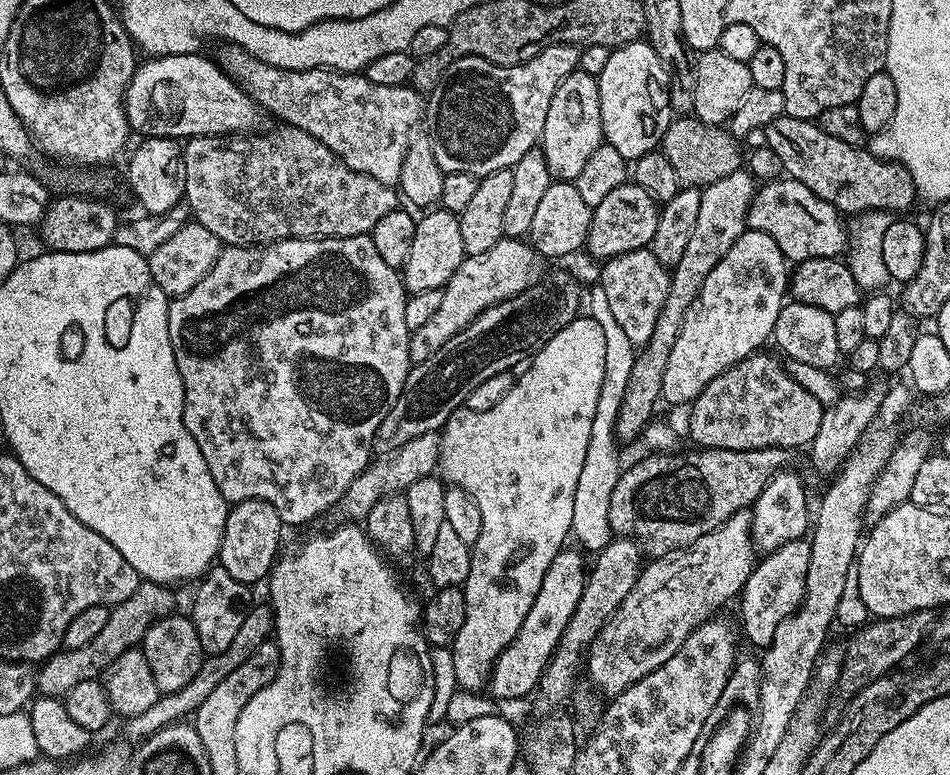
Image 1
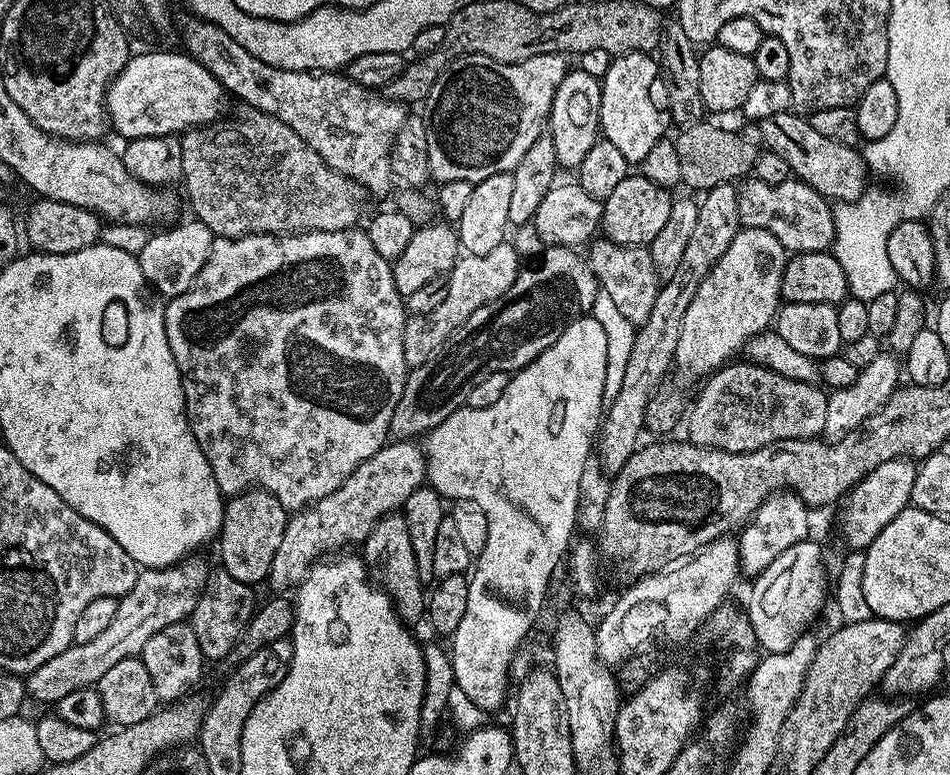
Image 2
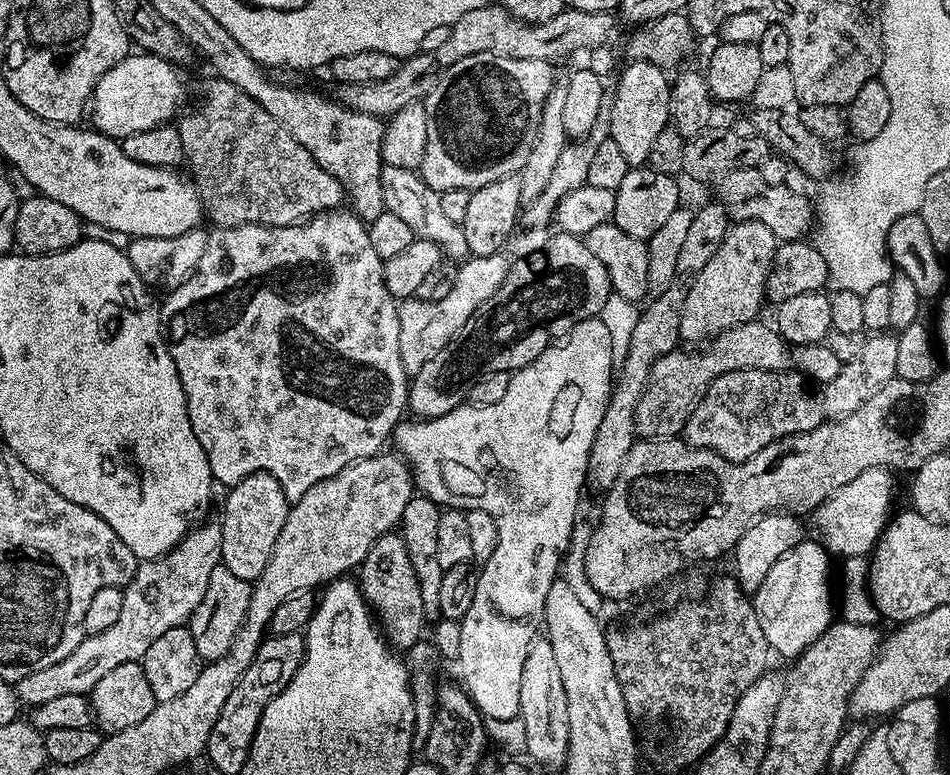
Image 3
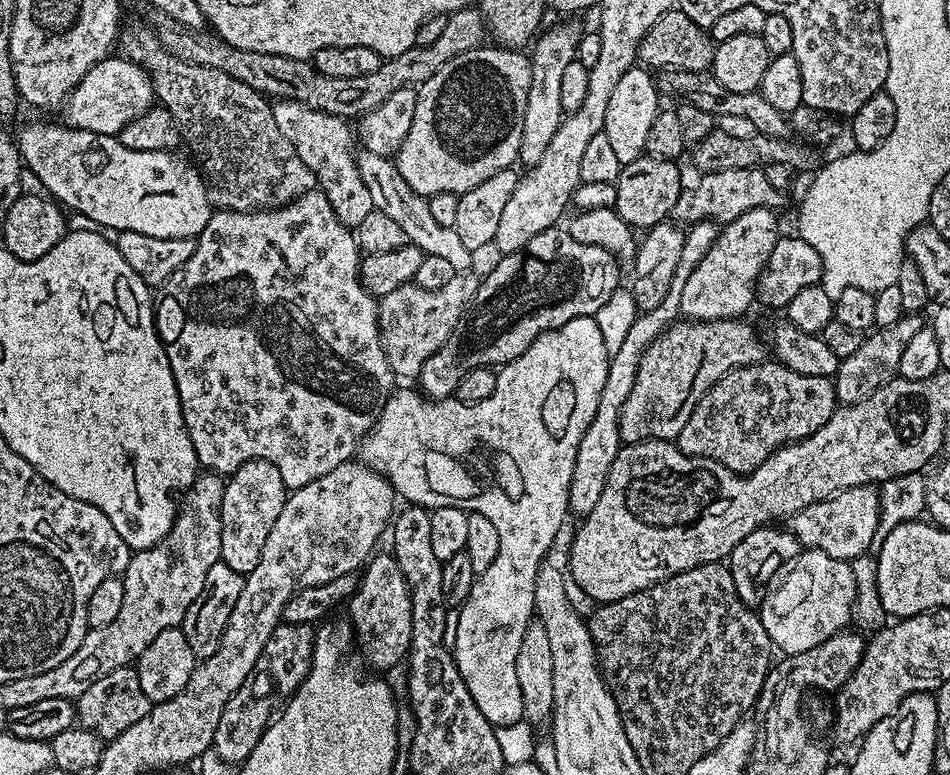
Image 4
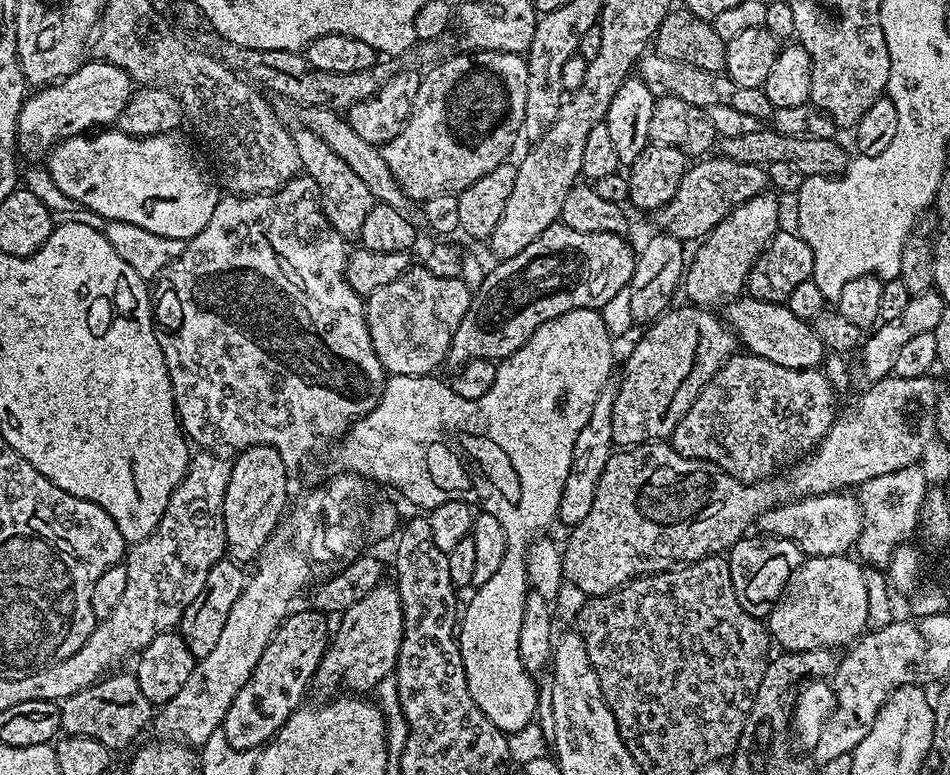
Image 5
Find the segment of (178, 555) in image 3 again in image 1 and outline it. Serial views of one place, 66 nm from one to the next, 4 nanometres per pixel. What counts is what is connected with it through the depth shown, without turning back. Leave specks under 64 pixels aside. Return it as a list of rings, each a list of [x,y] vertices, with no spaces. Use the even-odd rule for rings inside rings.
[[[141,582],[138,590],[134,590],[134,594],[126,598],[126,602],[115,605],[109,611],[106,627],[98,633],[98,638],[94,638],[94,642],[89,642],[78,650],[69,648],[57,650],[39,665],[36,673],[39,695],[62,698],[81,682],[90,682],[103,677],[104,672],[114,662],[114,658],[118,658],[126,650],[137,647],[143,641],[146,630],[152,625],[153,620],[160,620],[173,611],[172,592],[171,587],[163,584]]]

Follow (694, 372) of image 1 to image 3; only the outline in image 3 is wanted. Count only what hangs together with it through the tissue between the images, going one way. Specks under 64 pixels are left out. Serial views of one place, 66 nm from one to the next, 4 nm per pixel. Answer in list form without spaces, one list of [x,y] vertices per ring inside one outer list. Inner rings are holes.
[[[741,220],[733,223],[729,227],[726,238],[722,242],[722,246],[718,246],[718,254],[714,254],[714,258],[710,258],[710,262],[706,262],[706,266],[702,266],[702,270],[698,274],[698,278],[694,278],[694,282],[690,286],[690,294],[686,294],[686,306],[682,306],[682,322],[680,323],[680,338],[681,341],[687,340],[704,340],[700,342],[708,342],[713,338],[719,338],[726,332],[732,331],[739,324],[749,324],[751,320],[757,319],[761,315],[760,307],[766,304],[766,293],[768,290],[768,275],[775,264],[776,250],[778,241],[776,236],[770,230],[770,226],[764,226],[762,222],[754,222],[753,220]]]

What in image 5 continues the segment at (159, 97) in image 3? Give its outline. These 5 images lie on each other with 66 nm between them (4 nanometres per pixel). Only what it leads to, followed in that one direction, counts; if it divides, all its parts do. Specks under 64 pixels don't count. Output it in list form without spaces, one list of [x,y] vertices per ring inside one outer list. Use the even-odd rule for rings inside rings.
[[[99,58],[89,59],[74,74],[33,91],[25,99],[22,114],[18,114],[16,147],[19,155],[23,159],[25,156],[28,160],[43,161],[61,140],[83,136],[101,126],[111,125],[118,114],[122,114],[133,91],[132,77],[121,68]]]

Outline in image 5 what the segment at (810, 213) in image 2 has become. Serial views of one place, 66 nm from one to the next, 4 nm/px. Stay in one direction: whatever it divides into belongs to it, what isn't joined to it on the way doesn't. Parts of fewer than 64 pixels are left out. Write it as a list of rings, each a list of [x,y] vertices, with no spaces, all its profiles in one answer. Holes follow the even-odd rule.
[[[719,154],[697,159],[693,164],[696,165],[685,171],[674,198],[654,213],[656,224],[660,227],[657,229],[665,236],[685,242],[699,242],[714,230],[714,226],[718,226],[718,222],[722,222],[722,218],[726,218],[726,214],[769,187],[768,173],[759,164],[734,162]]]

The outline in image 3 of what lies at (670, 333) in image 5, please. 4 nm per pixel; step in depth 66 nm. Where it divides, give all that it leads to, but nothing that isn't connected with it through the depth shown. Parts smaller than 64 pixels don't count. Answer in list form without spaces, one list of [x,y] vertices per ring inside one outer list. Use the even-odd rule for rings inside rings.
[[[757,318],[749,324],[739,324],[732,331],[701,347],[704,348],[701,352],[677,350],[660,356],[650,370],[648,385],[644,387],[642,398],[634,410],[637,437],[642,440],[670,440],[679,437],[706,390],[722,374],[734,370],[789,371],[794,364],[793,349],[776,326],[763,324],[762,321]]]

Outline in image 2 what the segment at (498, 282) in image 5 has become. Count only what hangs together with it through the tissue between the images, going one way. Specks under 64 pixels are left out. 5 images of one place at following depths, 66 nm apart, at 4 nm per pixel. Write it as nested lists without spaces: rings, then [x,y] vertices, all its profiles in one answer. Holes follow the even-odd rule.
[[[553,244],[543,249],[537,264],[521,267],[516,281],[506,290],[504,296],[499,296],[494,302],[474,310],[466,322],[440,347],[433,359],[422,362],[422,366],[411,369],[408,379],[404,382],[402,398],[398,398],[398,406],[394,406],[391,435],[396,438],[420,438],[434,426],[446,422],[450,414],[465,407],[470,390],[482,382],[482,378],[490,378],[490,374],[499,372],[513,373],[534,362],[542,350],[554,346],[558,338],[564,333],[568,324],[580,320],[591,313],[596,296],[601,287],[596,282],[596,275],[592,272],[589,261],[575,248],[564,248],[561,244]]]

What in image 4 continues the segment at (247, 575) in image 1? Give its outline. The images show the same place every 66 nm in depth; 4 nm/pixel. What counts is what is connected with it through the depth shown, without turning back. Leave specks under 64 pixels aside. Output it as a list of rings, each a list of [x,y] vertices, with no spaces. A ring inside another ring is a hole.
[[[251,460],[227,477],[222,494],[222,550],[221,561],[230,566],[230,570],[246,574],[258,566],[258,558],[262,558],[262,546],[266,546],[266,538],[274,522],[278,522],[278,514],[282,514],[282,506],[288,501],[289,489],[282,482],[282,474],[278,474],[278,466],[265,460]]]

